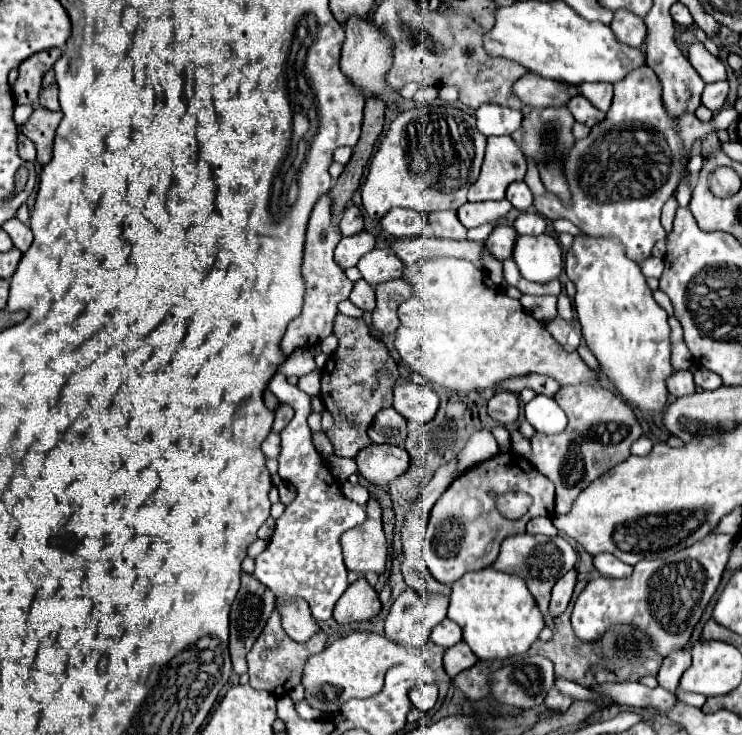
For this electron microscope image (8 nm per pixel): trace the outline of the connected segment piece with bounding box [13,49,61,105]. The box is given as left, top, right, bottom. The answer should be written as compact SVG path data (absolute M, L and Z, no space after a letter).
M47 49L39 51L37 55L31 55L19 65L19 79L13 87L13 95L17 103L35 103L41 91L43 75L53 69L55 61L61 57L61 49Z

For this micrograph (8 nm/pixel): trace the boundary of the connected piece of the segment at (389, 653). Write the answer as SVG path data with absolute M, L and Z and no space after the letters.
M353 631L327 645L321 653L309 657L301 681L305 685L305 699L323 713L337 711L339 705L353 697L367 699L381 691L385 671L399 665L403 653L405 649L399 647L399 643L391 643L385 635L373 631Z

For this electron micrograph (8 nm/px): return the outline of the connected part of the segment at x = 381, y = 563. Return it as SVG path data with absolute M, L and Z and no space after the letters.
M371 497L365 509L367 519L341 535L343 557L349 571L373 571L381 575L387 563L387 539L381 525L381 505L375 497Z

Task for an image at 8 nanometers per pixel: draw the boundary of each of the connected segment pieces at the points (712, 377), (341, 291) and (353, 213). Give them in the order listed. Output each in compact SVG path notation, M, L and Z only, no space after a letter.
M693 365L691 371L693 371L693 375L695 375L695 383L697 383L701 389L711 391L711 389L719 389L719 387L723 385L721 379L719 379L713 371L709 371L709 369L705 369L705 367Z
M323 195L313 207L309 227L307 227L305 261L303 261L303 277L307 283L307 291L305 291L305 303L303 303L301 315L289 323L287 333L283 337L281 347L287 355L293 353L297 347L311 347L321 343L325 337L329 337L333 333L337 305L345 301L351 293L353 283L347 279L345 271L333 259L333 249L339 239L341 239L341 233L337 233L337 221L331 217L331 199L329 195Z
M351 205L343 211L341 221L339 221L339 229L343 235L355 235L355 233L363 231L363 217L361 217L359 207Z

